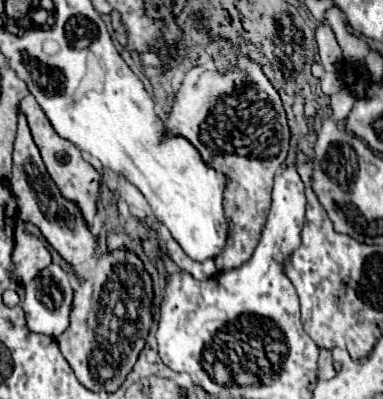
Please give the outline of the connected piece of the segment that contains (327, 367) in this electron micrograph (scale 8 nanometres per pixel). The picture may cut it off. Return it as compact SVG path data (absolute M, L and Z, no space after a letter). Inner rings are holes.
M320 351L320 361L318 361L318 379L332 379L336 375L334 369L334 359L330 351ZM330 373L330 375L328 375Z

